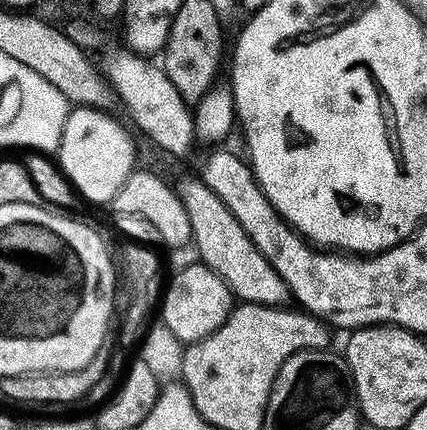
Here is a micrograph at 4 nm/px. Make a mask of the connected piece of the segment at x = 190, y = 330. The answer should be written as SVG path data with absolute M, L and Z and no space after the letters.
M195 265L178 271L162 294L163 325L183 344L202 340L207 334L217 330L234 309L234 295L226 283L210 267Z

